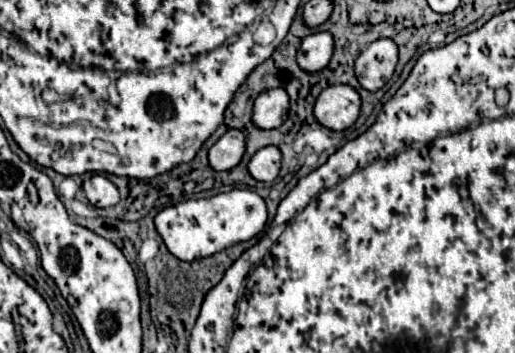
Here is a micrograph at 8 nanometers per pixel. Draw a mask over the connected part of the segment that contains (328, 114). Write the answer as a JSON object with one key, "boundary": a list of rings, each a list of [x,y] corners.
{"boundary":[[[331,85],[319,93],[313,115],[323,127],[331,131],[343,131],[355,123],[355,119],[359,117],[359,109],[361,99],[353,87]]]}

